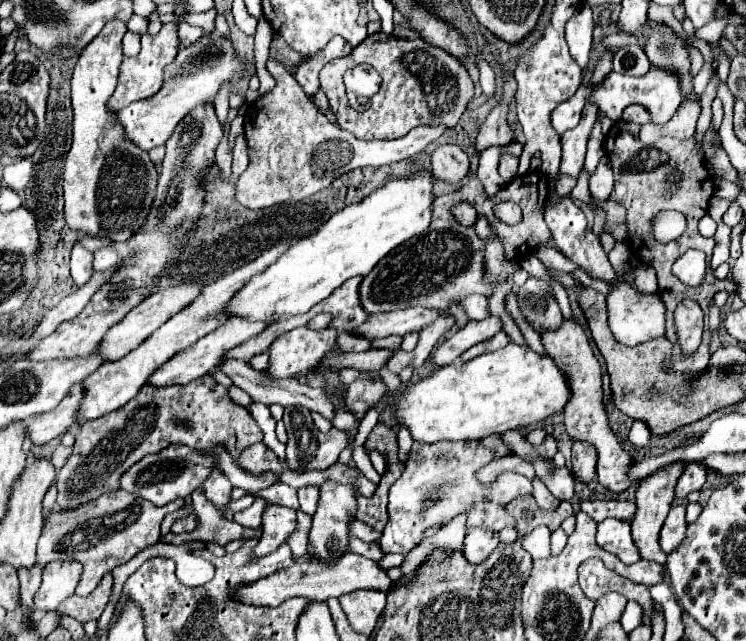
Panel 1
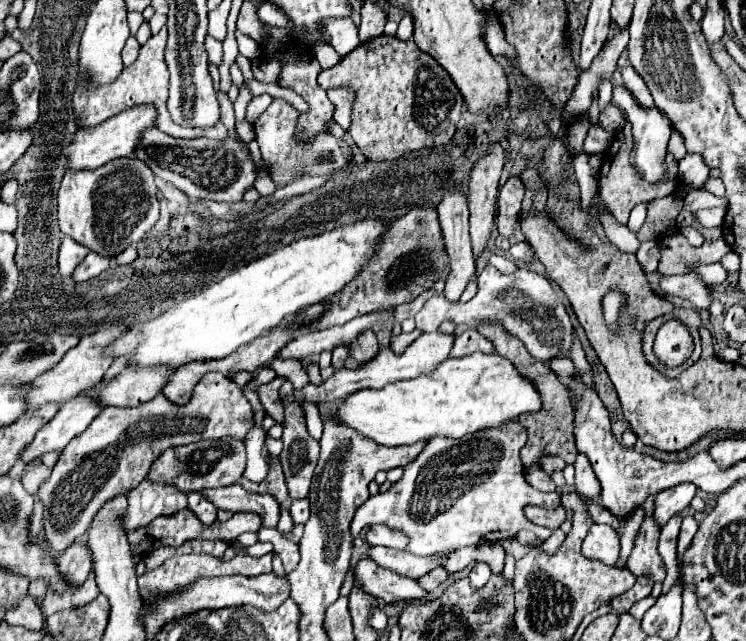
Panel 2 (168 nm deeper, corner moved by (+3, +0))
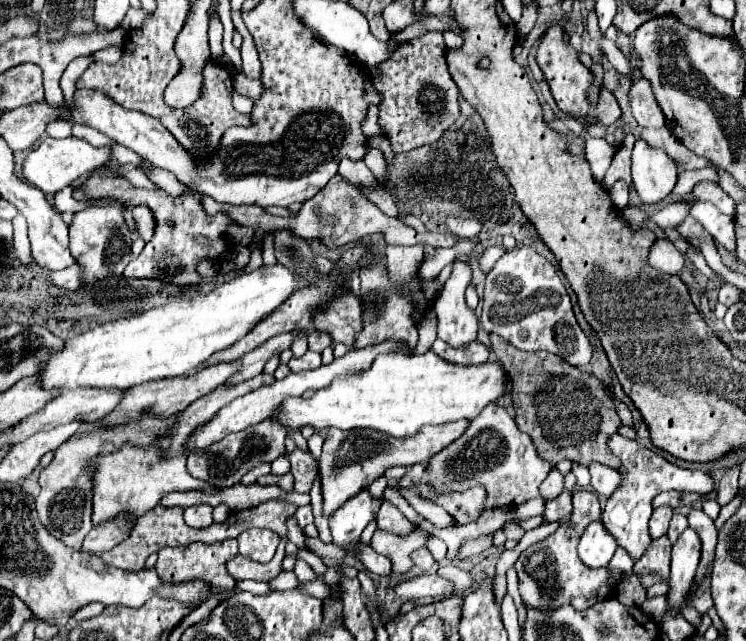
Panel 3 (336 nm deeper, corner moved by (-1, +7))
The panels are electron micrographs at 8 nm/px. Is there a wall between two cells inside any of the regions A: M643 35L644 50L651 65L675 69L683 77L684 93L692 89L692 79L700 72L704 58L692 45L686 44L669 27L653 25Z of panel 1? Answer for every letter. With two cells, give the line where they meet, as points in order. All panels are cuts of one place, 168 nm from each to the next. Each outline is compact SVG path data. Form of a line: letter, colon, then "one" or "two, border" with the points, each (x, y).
A: two, border (686, 44), (684, 46), (690, 61), (689, 72), (692, 78)

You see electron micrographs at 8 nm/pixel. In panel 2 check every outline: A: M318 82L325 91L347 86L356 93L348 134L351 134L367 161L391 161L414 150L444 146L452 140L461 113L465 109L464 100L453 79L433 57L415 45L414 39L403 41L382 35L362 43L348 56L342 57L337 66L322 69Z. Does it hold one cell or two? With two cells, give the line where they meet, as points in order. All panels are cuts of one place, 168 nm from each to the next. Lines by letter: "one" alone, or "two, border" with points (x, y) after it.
A: one

